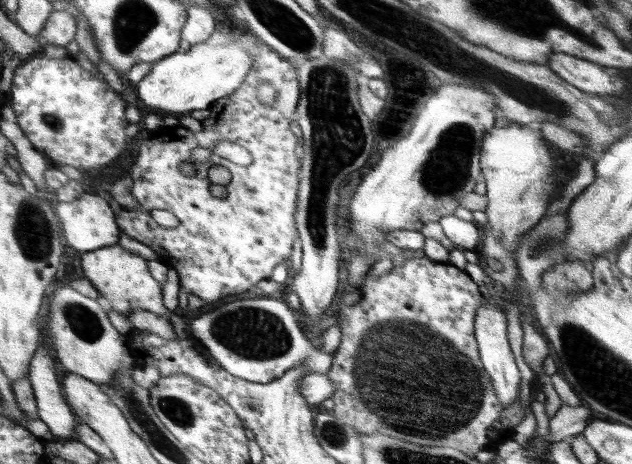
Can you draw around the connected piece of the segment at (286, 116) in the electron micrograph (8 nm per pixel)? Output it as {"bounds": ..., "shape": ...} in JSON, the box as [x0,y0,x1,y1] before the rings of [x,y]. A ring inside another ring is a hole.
{"bounds":[116,42,300,303],"shape":[[[263,42],[257,43],[257,48],[254,51],[252,56],[252,65],[250,66],[250,71],[247,73],[247,76],[243,79],[243,82],[239,87],[236,88],[230,95],[223,97],[216,102],[212,108],[212,114],[209,115],[207,119],[204,119],[202,122],[203,131],[195,133],[189,130],[186,130],[181,125],[178,125],[173,130],[165,130],[165,134],[159,134],[155,140],[145,140],[141,144],[141,150],[139,150],[139,156],[131,168],[131,179],[133,179],[133,187],[131,189],[131,194],[133,198],[137,200],[139,208],[123,208],[120,213],[116,213],[116,223],[119,227],[120,232],[125,232],[127,236],[139,240],[143,244],[146,244],[157,254],[159,260],[163,262],[177,273],[178,283],[180,287],[185,289],[187,293],[193,293],[195,296],[201,297],[201,300],[204,300],[206,303],[219,300],[224,296],[229,296],[230,294],[239,294],[249,291],[250,289],[255,289],[256,284],[260,280],[265,280],[270,278],[270,274],[273,272],[273,269],[279,263],[288,261],[290,258],[293,242],[298,237],[298,230],[296,229],[296,222],[294,220],[294,215],[296,214],[296,202],[298,200],[298,182],[299,182],[299,168],[300,162],[297,158],[295,150],[297,150],[298,139],[297,136],[291,131],[291,120],[296,117],[296,108],[300,95],[300,86],[297,80],[296,65],[289,59],[283,58],[278,52],[275,52],[269,45],[266,45]],[[259,83],[271,83],[273,88],[276,90],[276,97],[273,104],[270,106],[264,106],[259,100],[256,99],[256,88],[259,86]],[[220,140],[230,140],[231,142],[241,145],[243,148],[247,149],[251,156],[253,157],[253,162],[250,166],[238,166],[233,165],[230,161],[217,154],[211,153],[211,158],[207,162],[194,162],[191,158],[191,151],[195,148],[201,147],[209,149],[210,151],[217,145]],[[181,163],[191,163],[195,166],[196,172],[195,176],[189,177],[184,176],[180,170]],[[214,165],[221,165],[231,173],[231,182],[225,186],[227,188],[228,195],[225,199],[219,199],[213,197],[209,191],[211,182],[208,178],[208,171]],[[153,210],[167,210],[173,215],[175,215],[179,220],[179,225],[177,227],[163,228],[160,226],[151,216],[151,211]]]}

